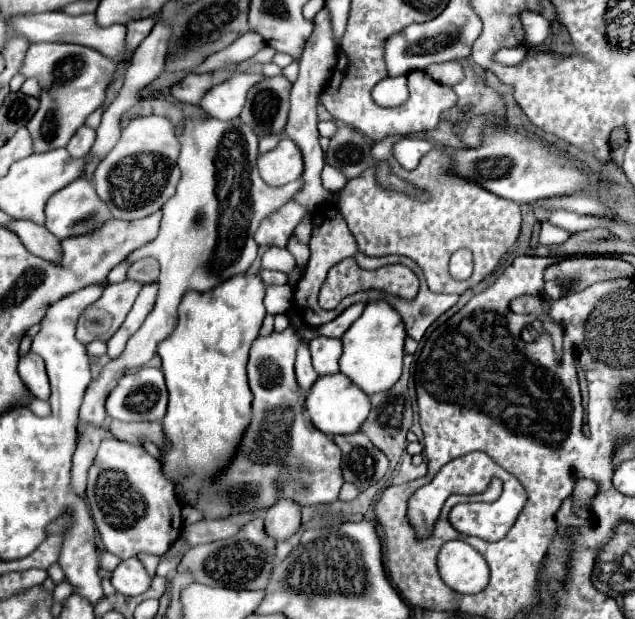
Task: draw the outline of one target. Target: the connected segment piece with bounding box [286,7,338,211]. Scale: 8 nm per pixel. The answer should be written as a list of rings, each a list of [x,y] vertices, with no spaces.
[[[322,7],[316,17],[314,17],[314,31],[308,39],[308,45],[304,47],[304,53],[300,57],[300,75],[292,87],[290,93],[290,117],[288,117],[288,125],[286,125],[286,135],[290,139],[296,139],[302,157],[304,157],[304,173],[302,173],[302,181],[304,187],[302,191],[294,197],[294,201],[298,201],[300,205],[308,207],[310,211],[330,199],[330,193],[320,185],[320,171],[324,167],[324,151],[320,149],[320,133],[318,133],[318,115],[316,115],[316,107],[318,107],[318,93],[326,87],[326,83],[330,81],[332,69],[336,65],[336,43],[334,43],[334,31],[332,31],[332,23],[330,23],[330,13],[326,7]]]

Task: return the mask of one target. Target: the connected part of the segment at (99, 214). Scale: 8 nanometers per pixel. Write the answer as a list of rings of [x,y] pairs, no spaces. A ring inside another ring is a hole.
[[[76,179],[58,193],[54,193],[48,199],[46,205],[46,229],[54,233],[58,239],[74,237],[74,235],[84,235],[96,227],[102,227],[108,219],[112,219],[112,213],[108,211],[108,205],[96,195],[92,179]]]

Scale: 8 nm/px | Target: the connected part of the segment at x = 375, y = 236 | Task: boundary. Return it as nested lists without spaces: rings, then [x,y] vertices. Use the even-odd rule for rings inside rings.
[[[390,135],[378,141],[372,147],[374,161],[388,161],[392,171],[398,177],[410,181],[420,189],[430,191],[432,199],[422,203],[402,193],[394,195],[392,191],[382,189],[374,181],[374,175],[376,175],[376,167],[374,167],[364,171],[364,175],[350,179],[350,183],[346,183],[346,187],[338,195],[338,209],[344,215],[350,231],[356,235],[360,253],[370,257],[406,255],[420,265],[420,269],[428,279],[430,291],[440,293],[440,287],[442,287],[442,293],[462,295],[474,285],[478,285],[486,275],[490,275],[498,265],[498,261],[502,259],[502,255],[514,245],[521,230],[521,209],[518,203],[498,197],[486,191],[484,187],[480,187],[478,183],[472,183],[464,177],[448,173],[450,161],[443,153],[441,144],[430,137],[422,136],[422,139],[434,143],[435,149],[423,156],[418,168],[414,171],[402,169],[392,155],[392,147],[400,139],[402,135]],[[460,247],[468,247],[472,251],[474,273],[468,280],[454,281],[448,275],[448,261],[450,261],[450,255]]]

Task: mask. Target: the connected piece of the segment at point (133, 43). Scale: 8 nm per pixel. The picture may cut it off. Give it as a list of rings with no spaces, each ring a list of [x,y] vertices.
[[[146,17],[146,19],[140,19],[140,21],[128,23],[128,25],[126,25],[126,27],[128,27],[128,35],[126,35],[128,47],[130,47],[130,49],[136,49],[136,47],[142,43],[142,39],[152,31],[154,23],[156,23],[156,21],[154,21],[152,17]]]

